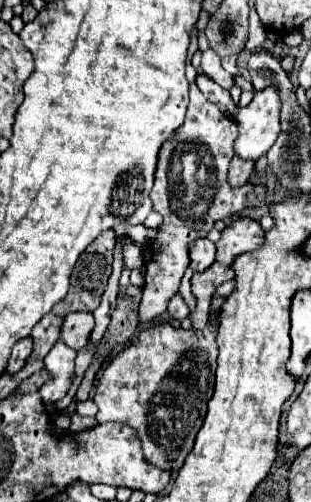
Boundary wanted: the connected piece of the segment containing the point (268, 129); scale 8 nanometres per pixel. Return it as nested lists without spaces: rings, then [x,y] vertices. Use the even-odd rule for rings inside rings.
[[[277,86],[255,92],[253,102],[239,110],[235,118],[239,126],[235,152],[241,158],[257,160],[275,144],[281,130],[279,112],[281,112],[281,98]]]

